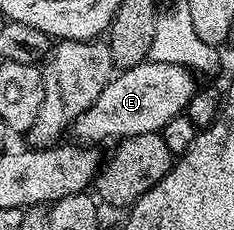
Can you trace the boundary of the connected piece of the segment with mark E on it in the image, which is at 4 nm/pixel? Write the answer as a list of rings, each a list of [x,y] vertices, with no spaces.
[[[146,59],[130,69],[122,69],[99,91],[99,99],[75,119],[71,126],[76,140],[94,146],[95,141],[124,139],[135,135],[160,133],[171,119],[182,116],[195,92],[194,74],[175,63],[159,63]]]

